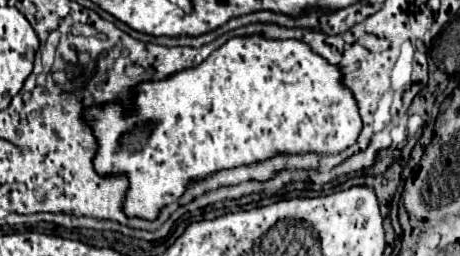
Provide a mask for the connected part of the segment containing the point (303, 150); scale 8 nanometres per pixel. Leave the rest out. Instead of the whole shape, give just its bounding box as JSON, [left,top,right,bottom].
[83,34,363,220]

